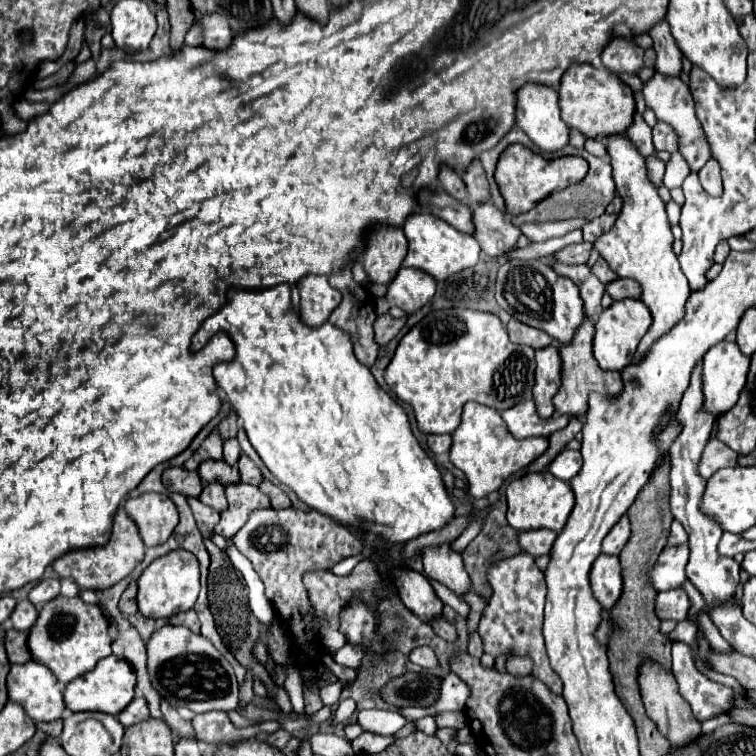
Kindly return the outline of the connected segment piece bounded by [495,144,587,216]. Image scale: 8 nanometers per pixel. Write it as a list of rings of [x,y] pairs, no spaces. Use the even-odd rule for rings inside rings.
[[[513,144],[513,148],[507,148],[501,154],[501,160],[495,170],[495,180],[497,180],[501,196],[505,198],[507,212],[511,216],[517,216],[517,214],[529,212],[537,202],[545,200],[545,196],[565,190],[569,184],[581,182],[585,178],[585,172],[587,172],[587,162],[579,156],[565,156],[565,158],[557,158],[549,162],[525,146]]]

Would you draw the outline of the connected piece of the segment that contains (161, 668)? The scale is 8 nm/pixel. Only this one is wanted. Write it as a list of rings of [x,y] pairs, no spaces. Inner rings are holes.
[[[163,626],[147,642],[147,670],[151,686],[175,706],[189,708],[195,714],[209,710],[237,708],[237,680],[231,664],[203,636],[189,632],[185,626]]]

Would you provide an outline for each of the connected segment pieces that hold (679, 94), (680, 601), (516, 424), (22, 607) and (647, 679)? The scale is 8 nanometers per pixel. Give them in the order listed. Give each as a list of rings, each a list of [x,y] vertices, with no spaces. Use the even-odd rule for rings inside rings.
[[[655,74],[649,82],[643,84],[643,96],[645,96],[647,106],[655,112],[657,120],[663,120],[665,124],[669,124],[675,130],[675,134],[679,136],[677,142],[679,142],[681,156],[687,160],[689,170],[697,172],[711,158],[711,152],[709,152],[709,142],[705,138],[705,132],[703,132],[703,128],[701,128],[701,124],[699,124],[699,120],[695,116],[693,98],[691,98],[689,88],[679,78],[673,80],[673,78]]]
[[[681,588],[657,594],[657,616],[659,618],[671,618],[679,622],[689,614],[689,608],[691,608],[689,596]]]
[[[523,400],[521,404],[515,404],[513,408],[507,408],[501,412],[501,418],[505,420],[509,432],[513,438],[531,438],[531,436],[549,436],[569,424],[567,416],[551,416],[551,418],[539,418],[533,400]]]
[[[21,600],[21,602],[17,602],[17,606],[9,618],[9,624],[15,630],[29,630],[33,626],[33,620],[37,620],[37,608],[29,600]]]
[[[647,664],[645,672],[641,672],[641,696],[647,714],[657,724],[661,734],[671,742],[673,748],[683,748],[695,742],[697,736],[701,736],[701,724],[693,718],[691,708],[685,706],[685,700],[681,700],[673,674],[661,672],[661,668],[657,668],[655,664]]]

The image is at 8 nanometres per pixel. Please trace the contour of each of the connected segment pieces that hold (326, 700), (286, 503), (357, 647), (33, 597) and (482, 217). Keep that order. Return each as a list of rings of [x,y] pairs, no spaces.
[[[341,681],[328,684],[320,689],[320,697],[324,705],[333,705],[339,701],[339,696],[342,691]]]
[[[263,480],[263,484],[261,484],[259,488],[261,488],[261,492],[263,492],[263,494],[267,494],[267,496],[269,496],[269,500],[271,500],[271,508],[279,510],[279,508],[289,508],[289,506],[291,506],[289,496],[287,496],[279,486],[271,484],[269,480]]]
[[[345,644],[341,650],[337,650],[337,656],[335,656],[335,662],[343,664],[343,666],[351,666],[351,668],[357,668],[361,664],[361,660],[365,658],[365,646],[361,644]]]
[[[57,578],[41,580],[41,582],[29,592],[29,600],[31,600],[35,606],[45,604],[45,602],[53,600],[55,596],[59,596],[59,580],[57,580]]]
[[[485,202],[475,208],[473,236],[487,256],[501,256],[517,246],[521,230],[513,226],[509,218],[505,218],[505,214],[493,206],[493,202]]]

